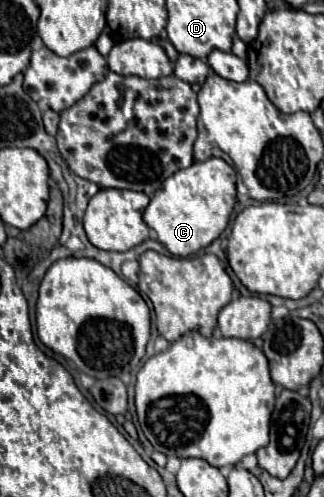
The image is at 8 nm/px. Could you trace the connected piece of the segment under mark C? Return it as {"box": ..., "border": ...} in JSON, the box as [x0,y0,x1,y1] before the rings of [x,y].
{"box":[144,157,236,255],"border":[[[210,157],[208,161],[194,161],[188,169],[176,171],[162,183],[144,211],[144,221],[156,231],[158,241],[164,243],[172,255],[194,255],[226,229],[236,205],[234,183],[236,171],[224,159]]]}

